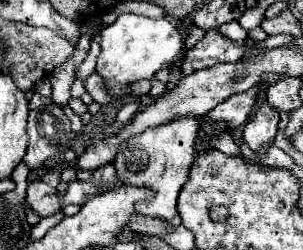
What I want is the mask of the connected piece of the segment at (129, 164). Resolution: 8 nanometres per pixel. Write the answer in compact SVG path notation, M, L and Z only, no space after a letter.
M184 117L160 127L150 127L144 133L130 137L126 145L114 157L114 167L118 171L118 179L124 185L144 187L154 191L152 199L144 203L136 203L136 213L142 217L164 219L168 225L178 227L180 215L176 211L176 199L182 185L188 181L188 171L194 161L194 141L198 137L198 121L196 117Z

